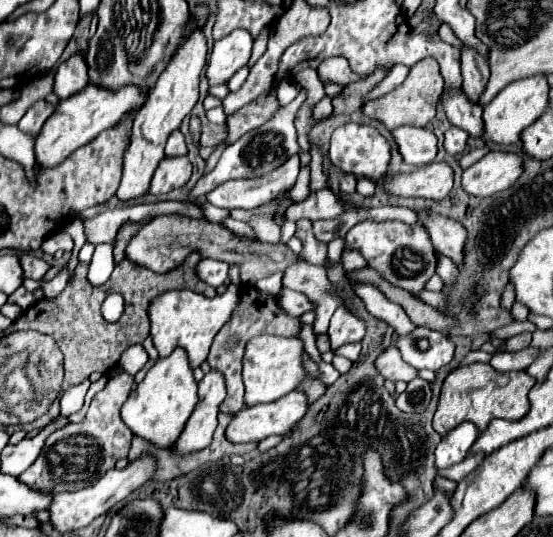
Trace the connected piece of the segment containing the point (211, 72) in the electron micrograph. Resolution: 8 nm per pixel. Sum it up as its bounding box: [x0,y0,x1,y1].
[207,30,253,86]

